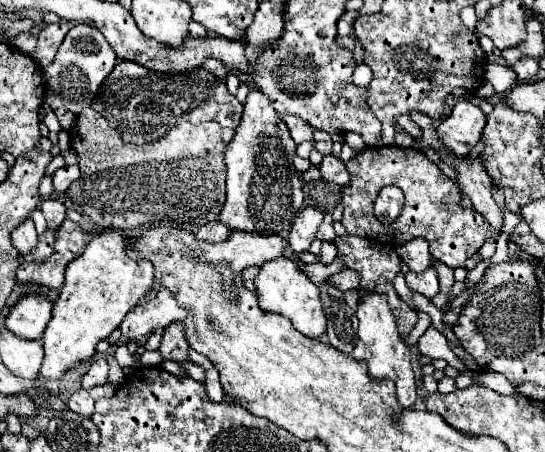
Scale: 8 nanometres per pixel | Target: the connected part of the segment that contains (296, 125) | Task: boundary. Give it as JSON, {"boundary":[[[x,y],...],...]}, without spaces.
{"boundary":[[[283,115],[281,119],[288,125],[288,129],[292,131],[292,139],[296,143],[302,143],[302,141],[312,141],[312,135],[314,135],[314,127],[302,119],[298,119],[296,116]]]}

